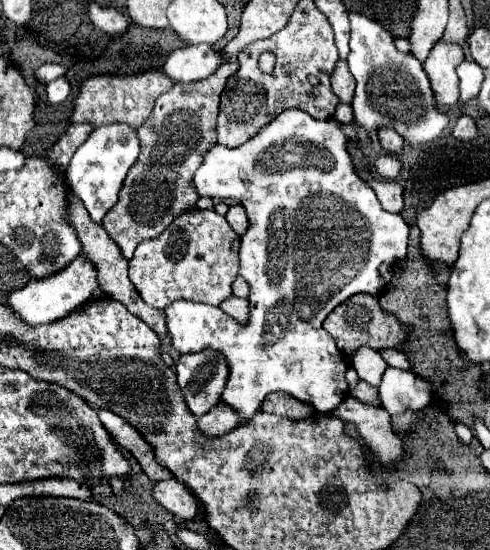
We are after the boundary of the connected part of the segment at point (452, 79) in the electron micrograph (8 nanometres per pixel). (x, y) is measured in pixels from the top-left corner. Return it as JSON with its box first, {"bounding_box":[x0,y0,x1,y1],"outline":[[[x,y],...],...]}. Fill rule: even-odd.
{"bounding_box":[424,42,464,106],"outline":[[[438,42],[436,48],[424,62],[426,76],[430,80],[430,88],[434,92],[436,104],[454,106],[458,102],[458,76],[456,66],[464,60],[464,50],[458,44]]]}

